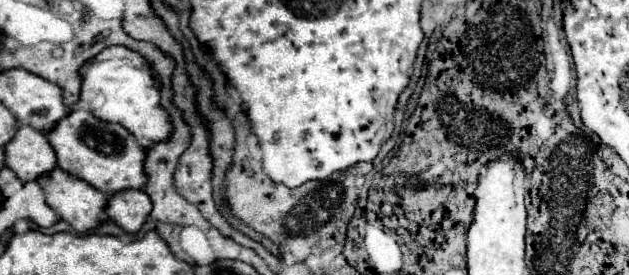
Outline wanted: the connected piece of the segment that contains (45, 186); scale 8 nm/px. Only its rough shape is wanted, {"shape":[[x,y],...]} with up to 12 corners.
{"shape":[[59,167],[37,183],[75,231],[99,225],[105,193]]}

